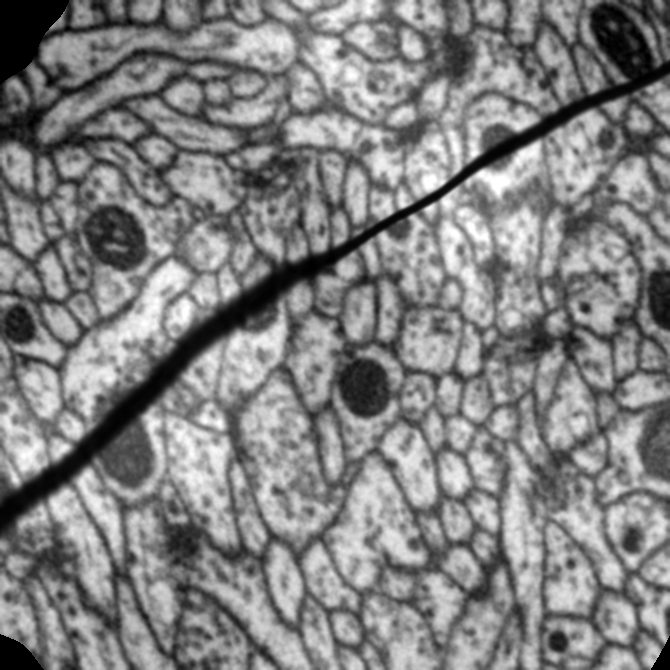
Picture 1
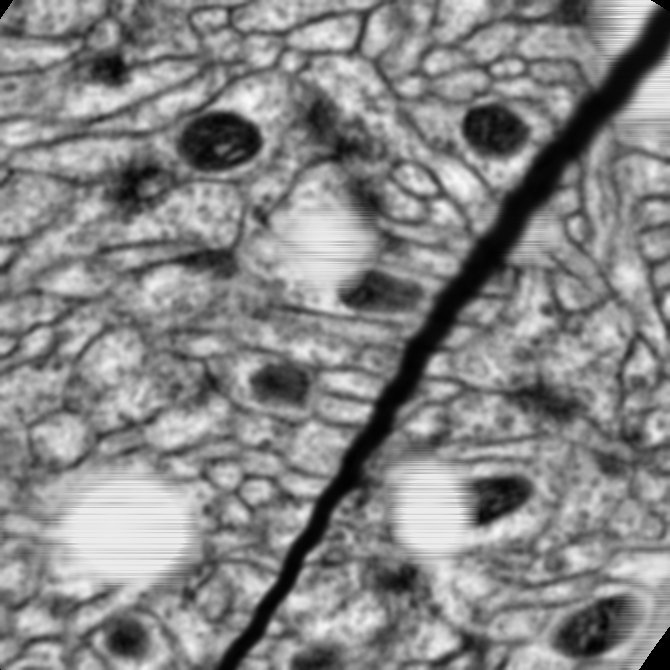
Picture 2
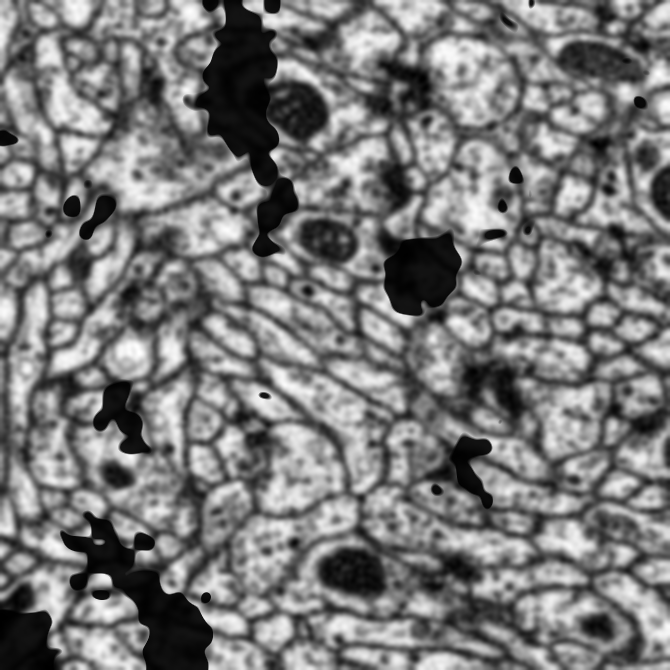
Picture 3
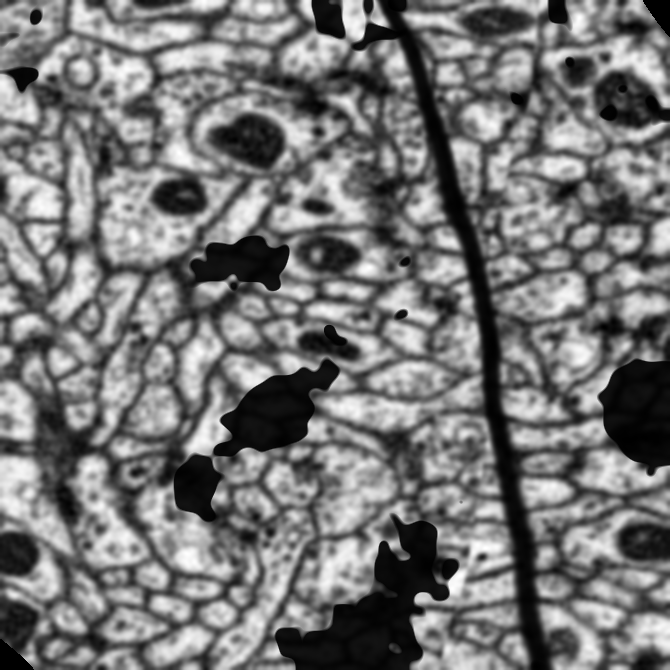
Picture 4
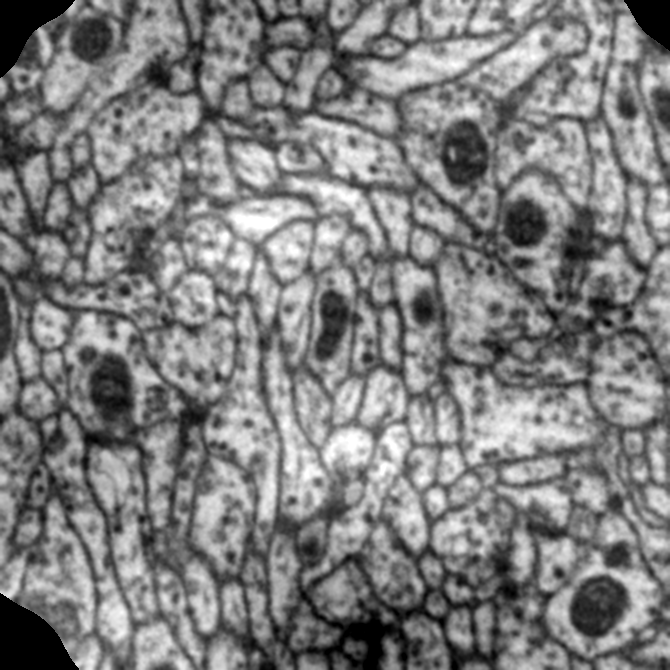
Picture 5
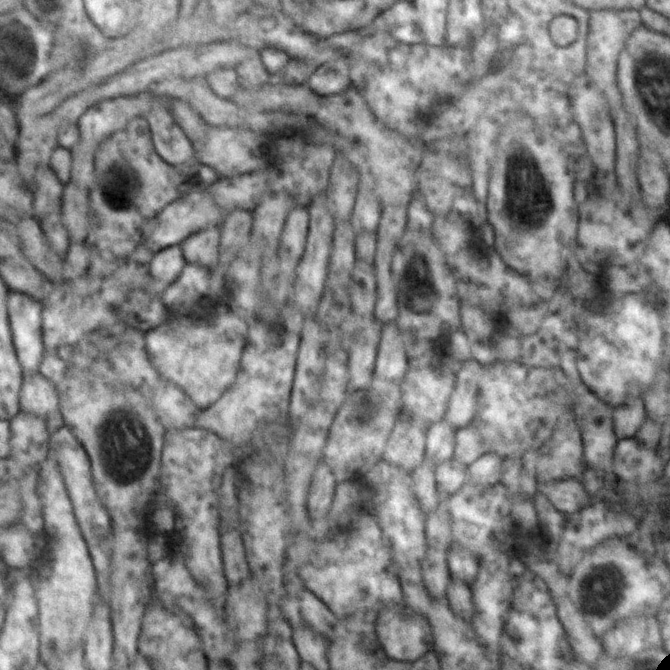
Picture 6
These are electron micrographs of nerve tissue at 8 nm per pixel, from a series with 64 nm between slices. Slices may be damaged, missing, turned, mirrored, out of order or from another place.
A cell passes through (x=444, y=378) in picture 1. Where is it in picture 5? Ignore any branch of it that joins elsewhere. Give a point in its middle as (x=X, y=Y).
(x=423, y=461)

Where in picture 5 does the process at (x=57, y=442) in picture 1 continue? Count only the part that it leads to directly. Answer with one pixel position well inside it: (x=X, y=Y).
(x=39, y=400)

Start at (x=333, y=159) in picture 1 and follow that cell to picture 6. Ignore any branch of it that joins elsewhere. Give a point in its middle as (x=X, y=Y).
(x=344, y=185)

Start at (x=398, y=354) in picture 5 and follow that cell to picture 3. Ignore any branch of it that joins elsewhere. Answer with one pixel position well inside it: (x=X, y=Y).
(x=333, y=277)

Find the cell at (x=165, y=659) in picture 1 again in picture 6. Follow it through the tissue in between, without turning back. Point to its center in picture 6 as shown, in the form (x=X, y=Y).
(x=98, y=645)

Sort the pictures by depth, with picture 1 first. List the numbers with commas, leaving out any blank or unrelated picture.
1, 2, 6, 3, 4, 5

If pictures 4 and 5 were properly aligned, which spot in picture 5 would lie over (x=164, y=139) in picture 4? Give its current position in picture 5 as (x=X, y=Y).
(x=519, y=132)

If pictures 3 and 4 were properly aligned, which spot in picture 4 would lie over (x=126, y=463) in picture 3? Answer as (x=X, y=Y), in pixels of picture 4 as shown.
(x=173, y=524)

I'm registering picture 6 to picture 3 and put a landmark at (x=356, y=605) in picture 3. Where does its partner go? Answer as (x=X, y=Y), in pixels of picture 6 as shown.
(x=97, y=465)

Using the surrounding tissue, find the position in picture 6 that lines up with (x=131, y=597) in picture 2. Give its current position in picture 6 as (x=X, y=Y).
(x=560, y=582)

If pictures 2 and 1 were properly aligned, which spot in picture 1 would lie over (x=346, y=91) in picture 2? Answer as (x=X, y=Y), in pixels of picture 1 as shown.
(x=97, y=377)

